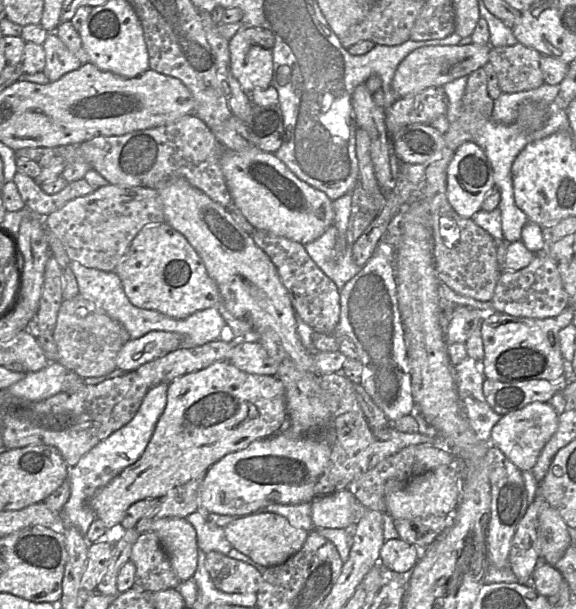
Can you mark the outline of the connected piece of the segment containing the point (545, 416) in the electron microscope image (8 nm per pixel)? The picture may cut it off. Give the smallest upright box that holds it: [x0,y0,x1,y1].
[490,402,558,471]

